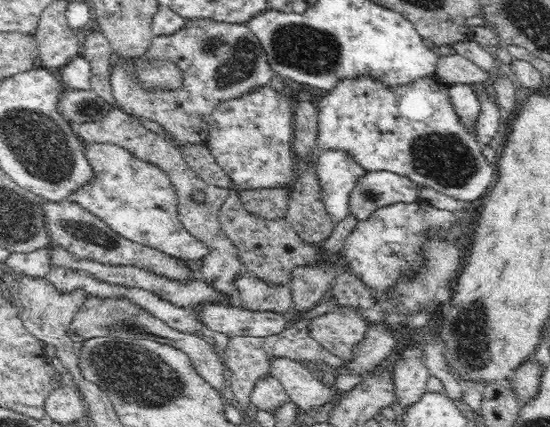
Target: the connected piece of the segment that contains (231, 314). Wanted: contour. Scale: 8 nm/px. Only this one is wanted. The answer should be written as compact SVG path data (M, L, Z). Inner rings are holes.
M209 303L197 305L193 310L203 314L207 328L214 332L228 333L234 337L267 337L285 331L288 315L279 312L255 312L243 307Z

